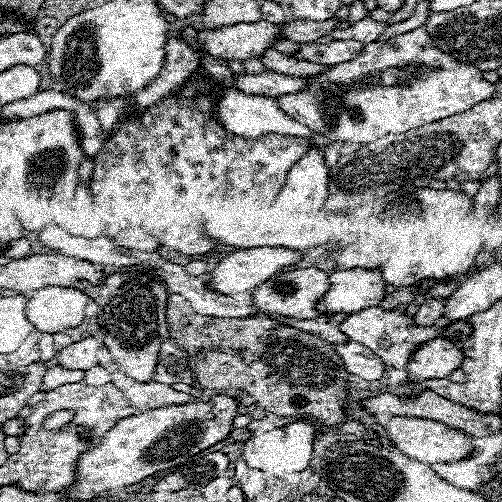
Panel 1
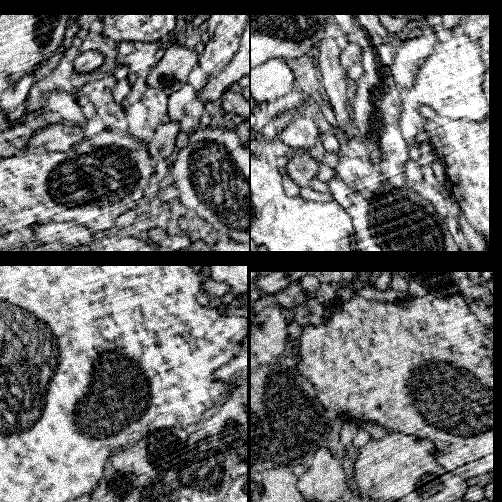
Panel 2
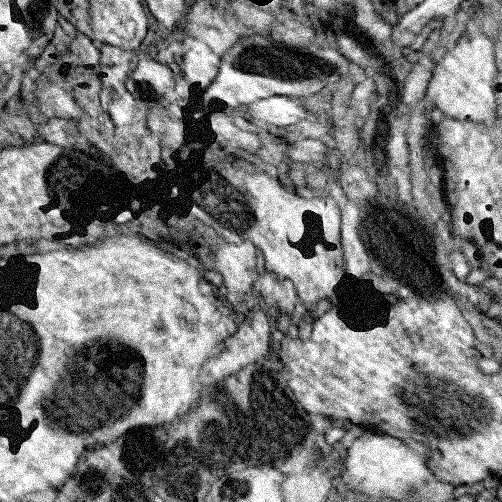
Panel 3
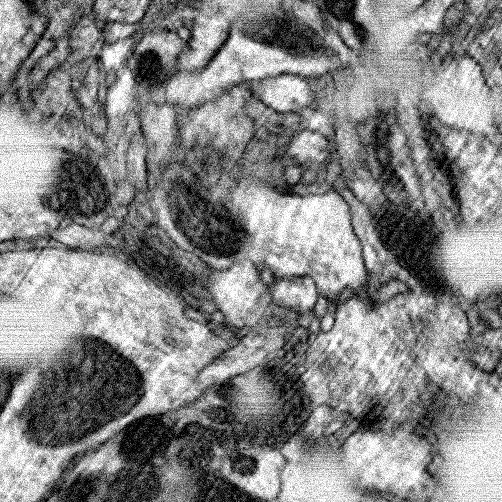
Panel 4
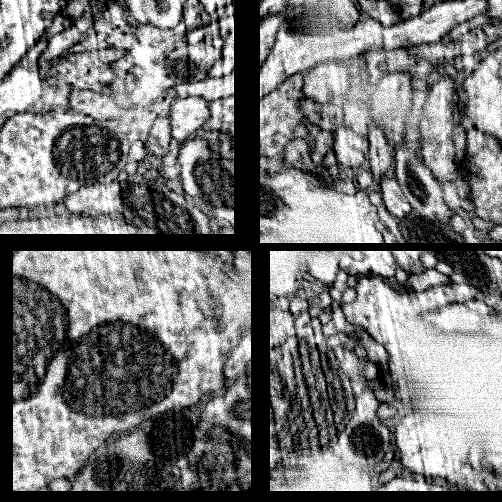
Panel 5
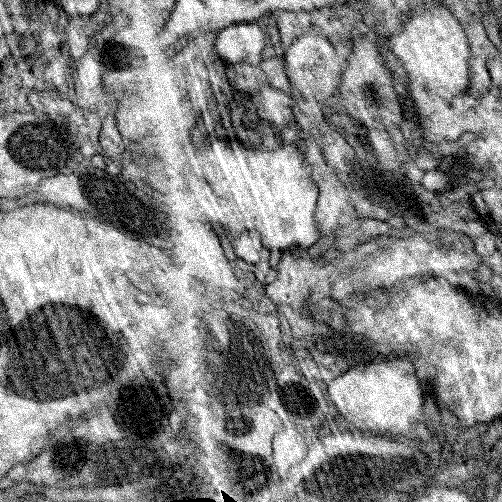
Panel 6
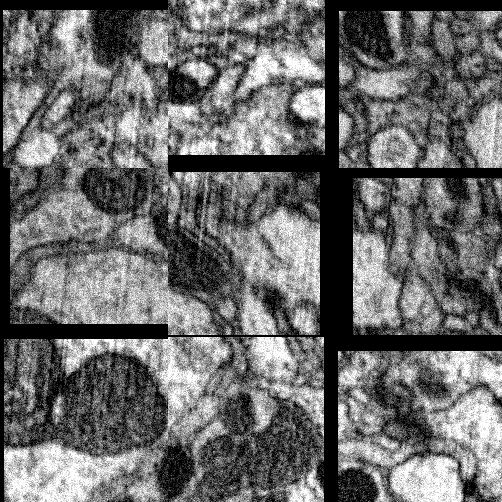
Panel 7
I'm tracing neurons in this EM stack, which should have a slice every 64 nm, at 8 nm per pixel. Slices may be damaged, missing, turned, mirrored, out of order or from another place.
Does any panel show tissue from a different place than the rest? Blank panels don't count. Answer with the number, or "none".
1

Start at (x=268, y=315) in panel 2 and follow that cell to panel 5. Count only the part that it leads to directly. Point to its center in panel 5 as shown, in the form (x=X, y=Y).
(x=274, y=329)

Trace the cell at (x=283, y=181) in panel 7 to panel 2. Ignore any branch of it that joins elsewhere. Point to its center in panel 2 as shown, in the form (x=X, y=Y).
(x=234, y=104)

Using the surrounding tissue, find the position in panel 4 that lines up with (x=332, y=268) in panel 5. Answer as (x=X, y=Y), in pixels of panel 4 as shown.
(x=311, y=295)

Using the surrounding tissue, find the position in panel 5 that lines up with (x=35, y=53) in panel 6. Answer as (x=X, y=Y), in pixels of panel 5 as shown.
(x=96, y=54)

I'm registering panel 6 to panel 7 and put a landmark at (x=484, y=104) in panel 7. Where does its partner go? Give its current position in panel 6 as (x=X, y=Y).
(x=415, y=18)

